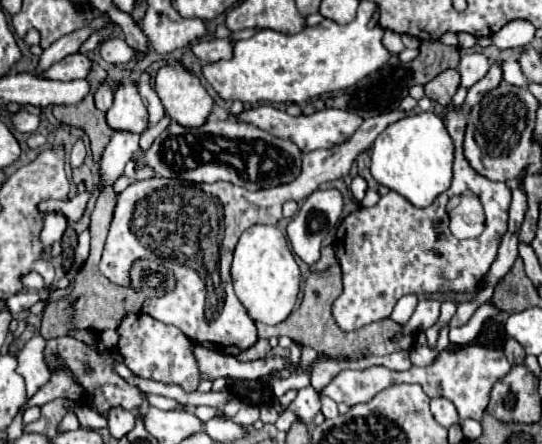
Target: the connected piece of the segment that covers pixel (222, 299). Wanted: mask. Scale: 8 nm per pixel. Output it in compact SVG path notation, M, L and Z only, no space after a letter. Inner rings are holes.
M397 110L367 118L355 130L355 134L341 146L333 146L329 150L313 150L305 154L301 174L293 182L263 188L257 192L249 192L247 188L235 186L231 182L195 184L159 176L129 184L117 198L115 216L99 262L101 274L115 284L127 284L127 274L135 258L147 258L159 264L161 268L171 270L177 278L177 288L147 298L143 302L143 312L163 324L177 326L195 344L201 344L209 350L217 350L221 354L237 356L239 352L251 348L257 342L255 320L251 320L231 286L229 268L239 236L255 224L277 224L283 218L283 202L299 202L307 198L313 190L317 190L321 182L347 176L353 160L373 144L377 134L381 134L391 122L403 116L407 114ZM211 196L215 196L215 200L223 208L221 224L207 222L211 220L211 212L207 210L207 202L211 202ZM211 228L217 232L213 238ZM215 242L219 244L215 246Z

